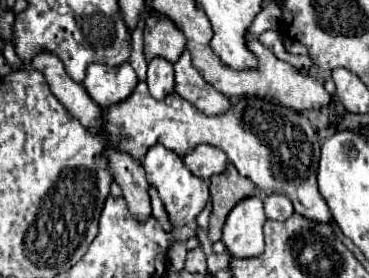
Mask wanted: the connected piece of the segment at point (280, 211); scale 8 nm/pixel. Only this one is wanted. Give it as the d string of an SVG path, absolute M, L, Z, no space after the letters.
M282 194L264 196L264 210L270 220L288 220L294 214L292 202Z

